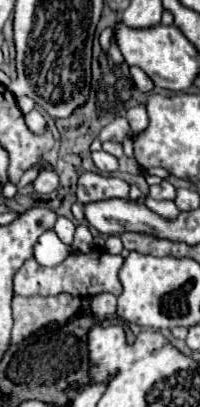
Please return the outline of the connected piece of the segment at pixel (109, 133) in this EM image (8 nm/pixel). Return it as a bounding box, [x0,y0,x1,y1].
[99,116,131,142]

